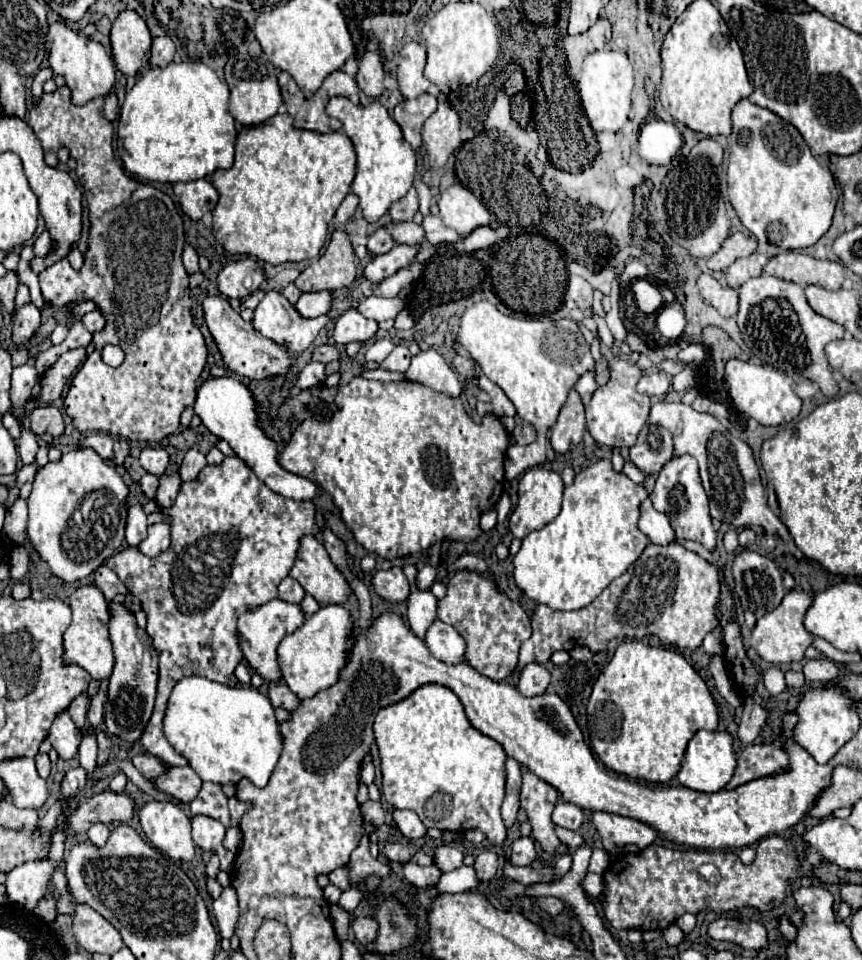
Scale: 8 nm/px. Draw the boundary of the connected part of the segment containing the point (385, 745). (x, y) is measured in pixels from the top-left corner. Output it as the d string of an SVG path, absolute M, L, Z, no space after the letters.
M426 683L402 701L382 707L374 719L374 735L382 761L382 793L394 809L416 811L426 827L448 829L454 833L480 829L492 843L502 843L506 839L506 827L500 817L506 781L506 753L500 743L470 725L460 699L448 687Z

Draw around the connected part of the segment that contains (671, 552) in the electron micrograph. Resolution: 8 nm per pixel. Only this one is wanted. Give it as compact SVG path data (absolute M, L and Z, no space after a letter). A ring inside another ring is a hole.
M650 543L642 555L626 569L626 573L614 579L588 607L582 607L578 611L552 611L548 605L538 605L538 611L532 615L532 637L522 643L516 669L520 671L528 663L546 663L554 651L570 651L576 645L584 645L592 653L598 653L604 651L612 639L642 639L644 635L658 635L664 645L696 649L702 645L704 635L716 627L714 607L718 603L718 595L720 581L714 565L678 543Z

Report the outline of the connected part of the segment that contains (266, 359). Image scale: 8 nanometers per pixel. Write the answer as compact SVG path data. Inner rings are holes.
M210 295L202 301L202 309L204 309L204 319L206 325L224 357L226 367L232 373L244 375L248 379L264 379L270 375L284 375L290 369L290 357L286 353L286 349L278 343L274 343L272 339L266 339L264 335L260 335L252 323L244 321L228 303L226 297L222 295Z

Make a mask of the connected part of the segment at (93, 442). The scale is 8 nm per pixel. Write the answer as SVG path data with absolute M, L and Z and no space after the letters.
M98 433L88 435L88 437L84 437L84 441L82 441L84 447L94 447L94 451L98 451L98 455L102 455L102 459L106 459L106 461L110 461L110 459L114 457L112 443L114 443L114 441L112 441L110 435L98 435Z

